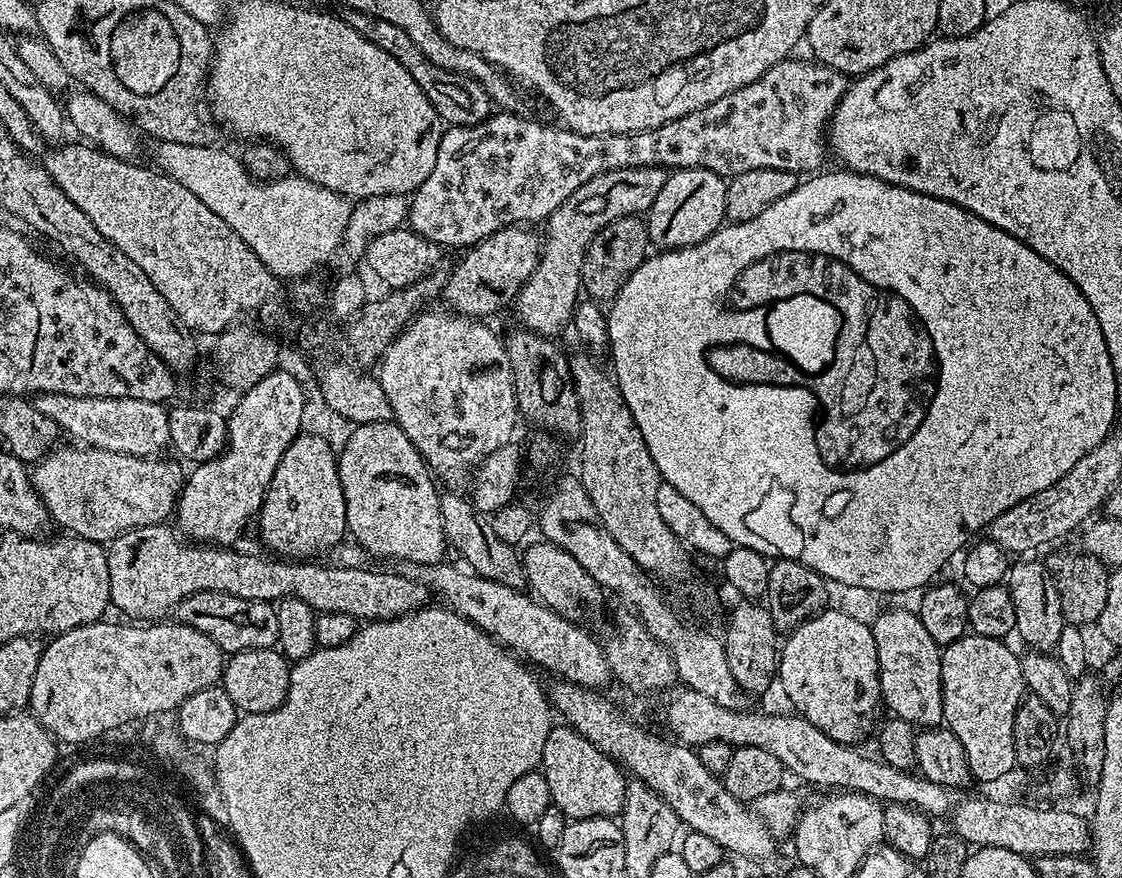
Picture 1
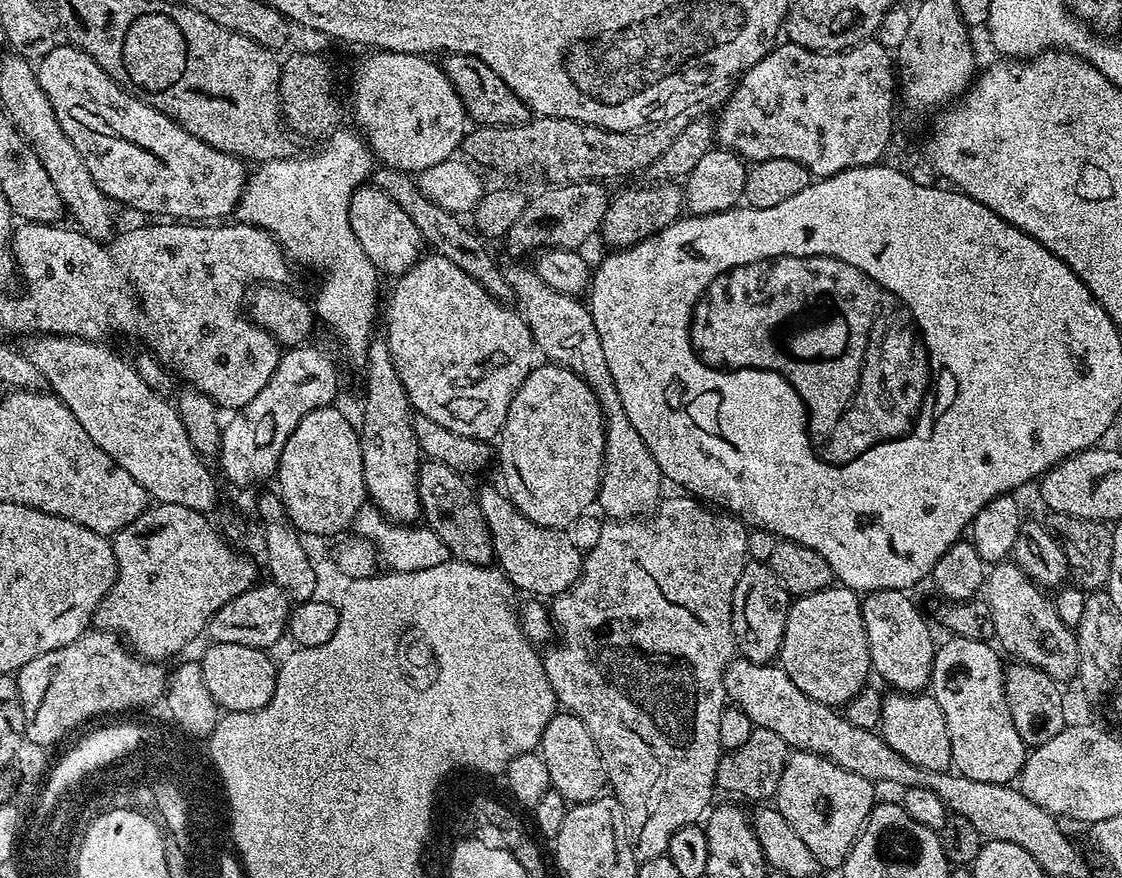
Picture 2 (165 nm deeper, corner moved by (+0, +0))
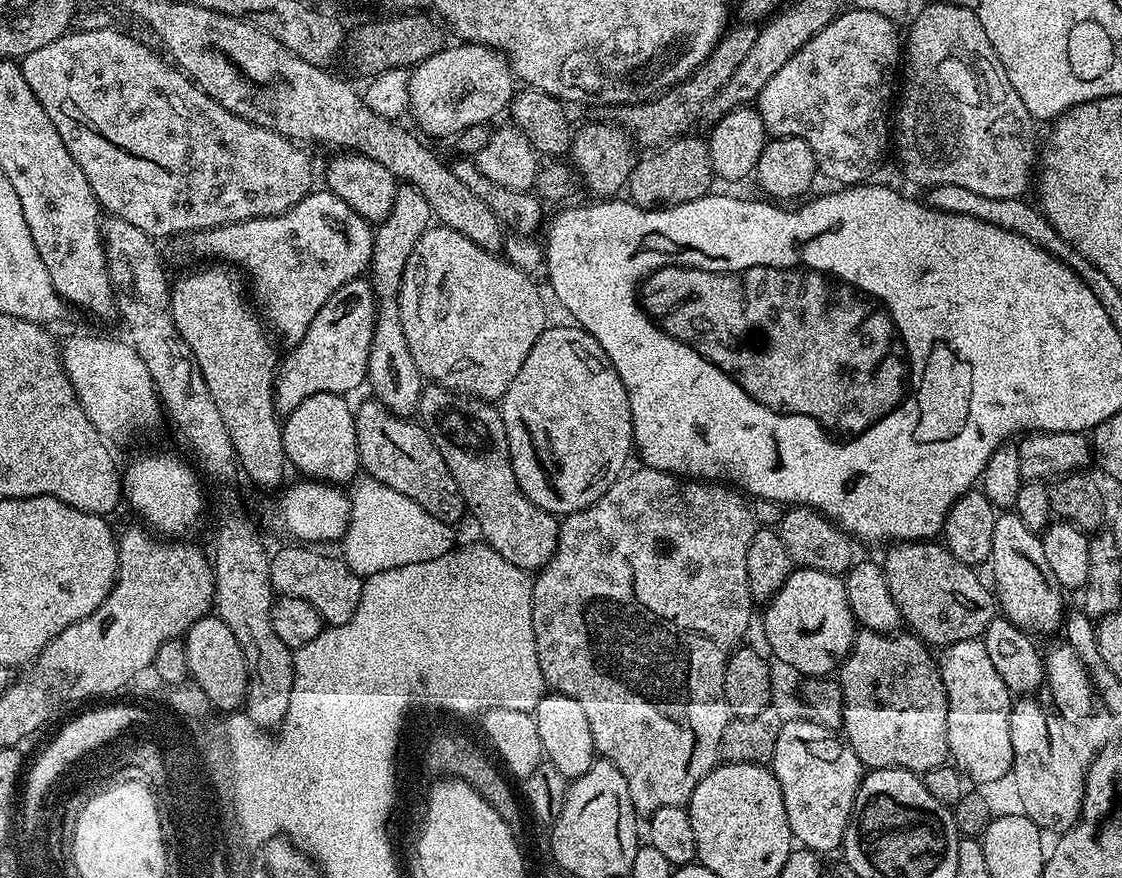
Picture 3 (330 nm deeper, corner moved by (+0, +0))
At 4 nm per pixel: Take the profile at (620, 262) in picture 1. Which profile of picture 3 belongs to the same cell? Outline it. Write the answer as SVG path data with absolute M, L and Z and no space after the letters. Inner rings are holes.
M692 135L679 136L678 139L672 140L664 147L649 151L645 155L648 156L645 160L644 157L637 159L626 185L627 199L638 205L639 208L673 208L682 202L694 202L694 198L709 195L713 191L714 173L710 162L710 154L708 153L708 141L701 137L699 140L698 137Z

